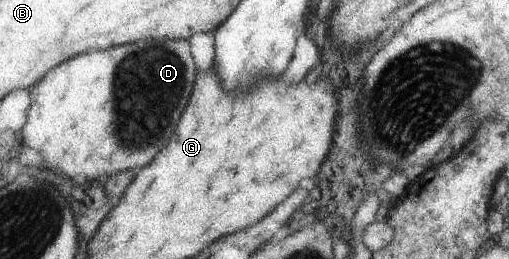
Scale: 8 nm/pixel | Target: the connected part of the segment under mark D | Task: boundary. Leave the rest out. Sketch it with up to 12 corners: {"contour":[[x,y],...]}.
{"contour":[[188,40],[75,55],[20,145],[74,181],[142,167],[197,73]]}

